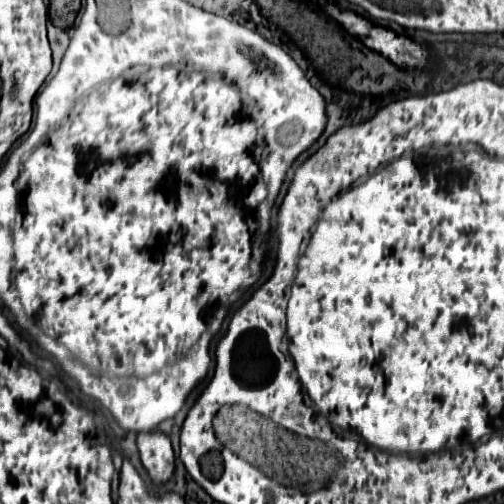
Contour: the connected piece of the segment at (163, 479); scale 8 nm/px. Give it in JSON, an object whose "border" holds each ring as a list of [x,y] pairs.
{"border":[[[139,433],[137,437],[141,463],[153,483],[167,483],[175,473],[175,455],[165,433]]]}

